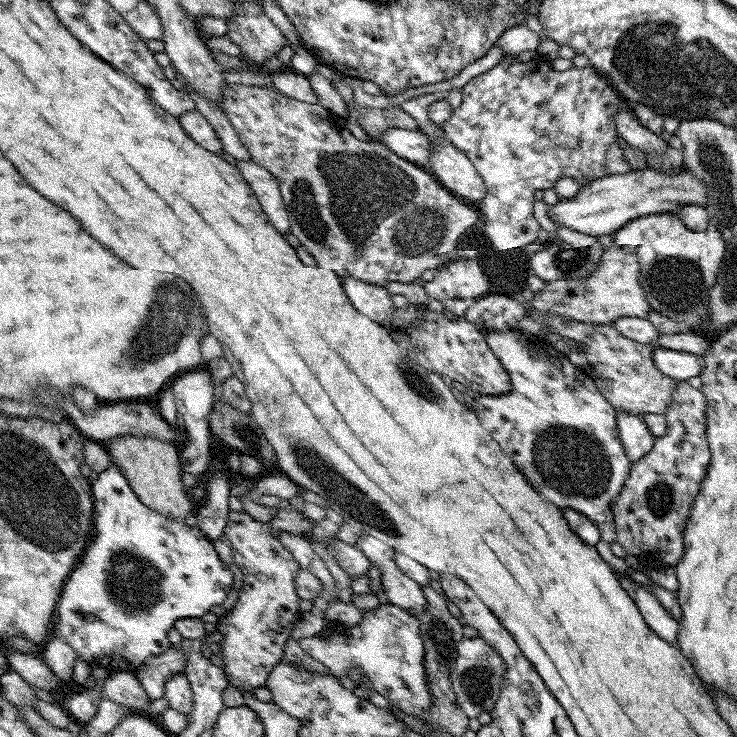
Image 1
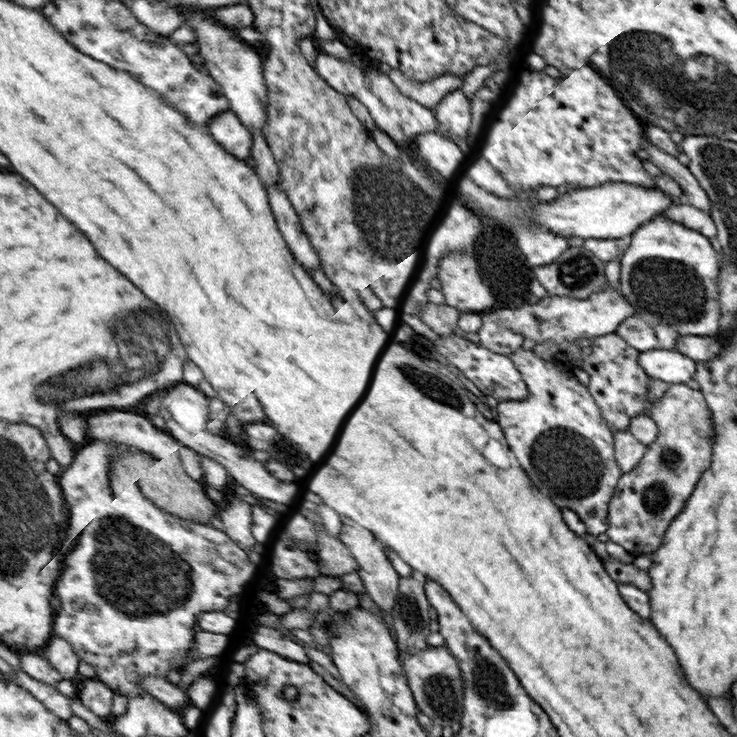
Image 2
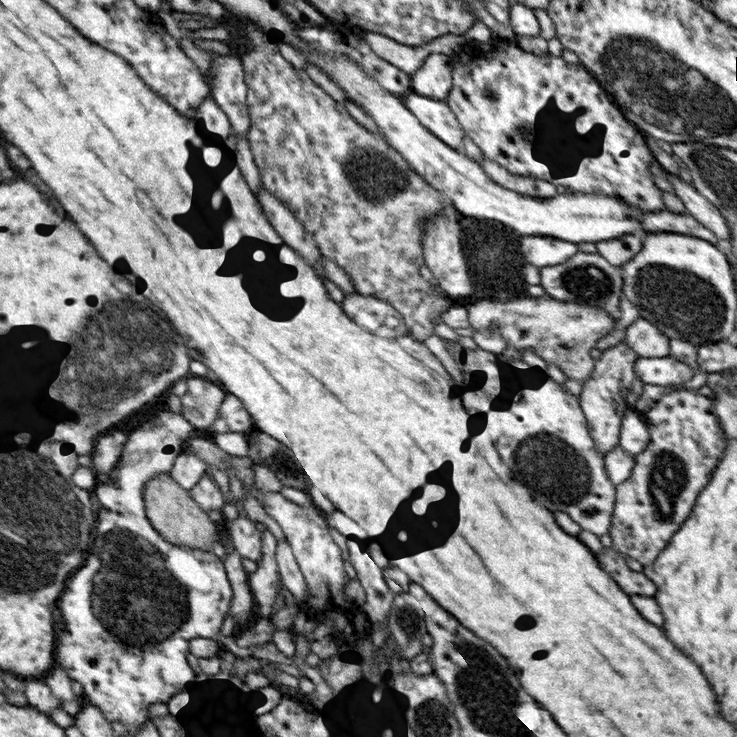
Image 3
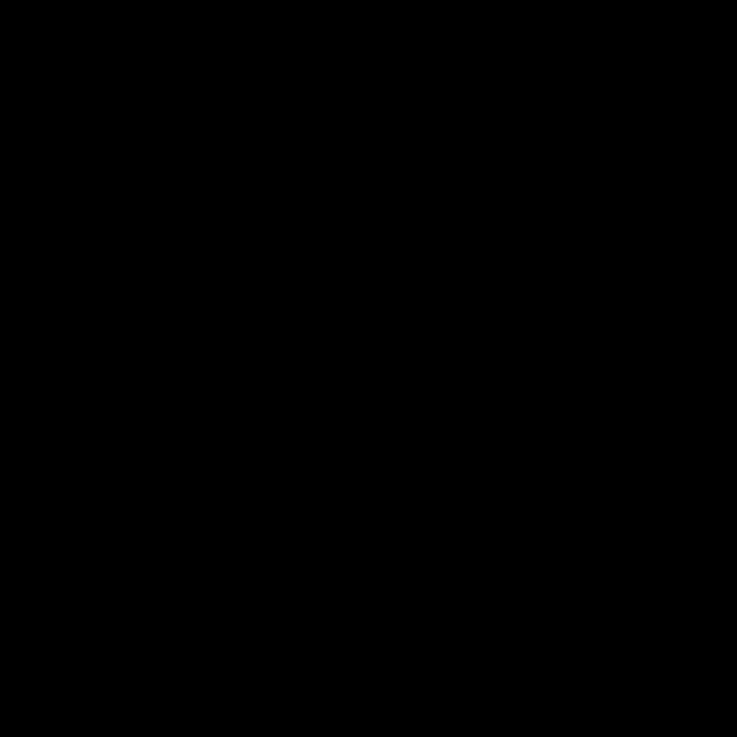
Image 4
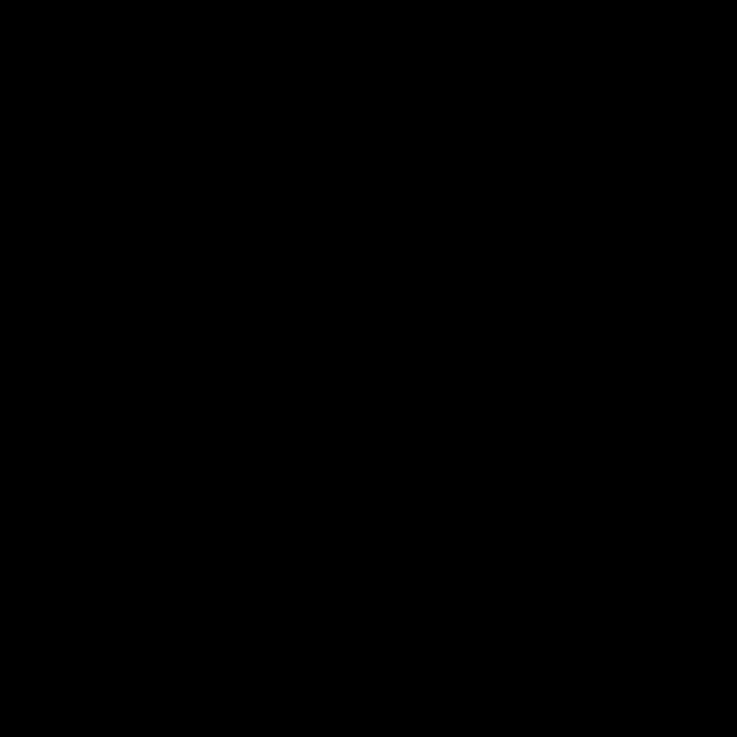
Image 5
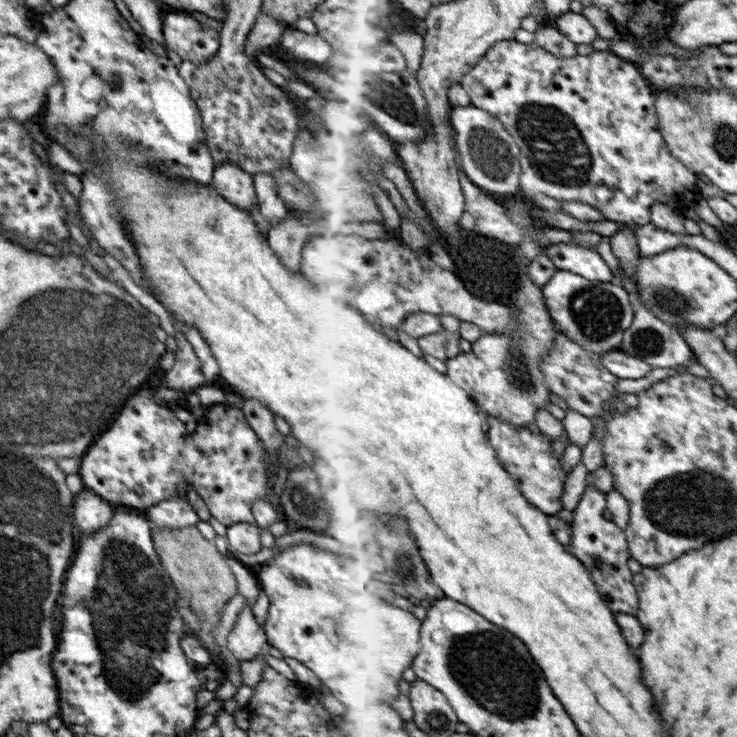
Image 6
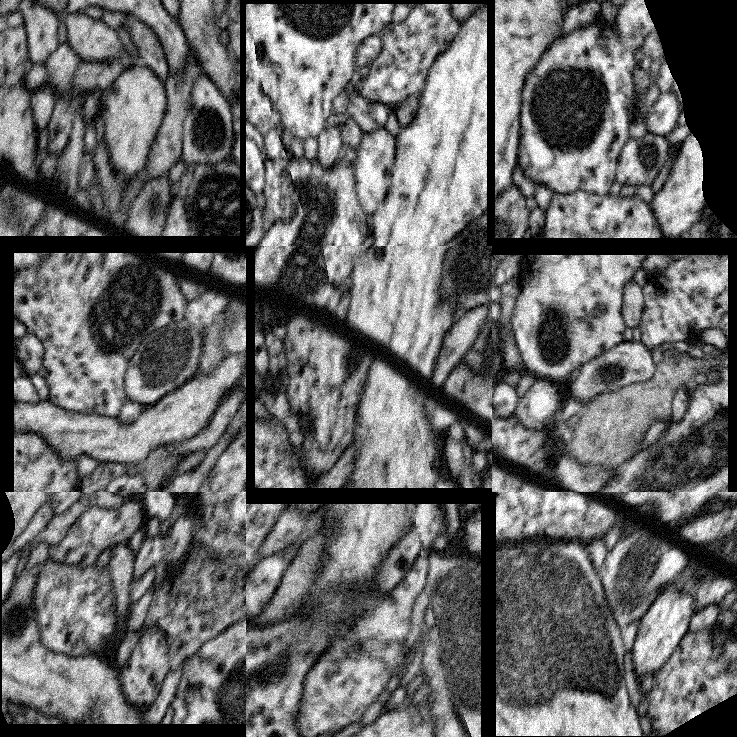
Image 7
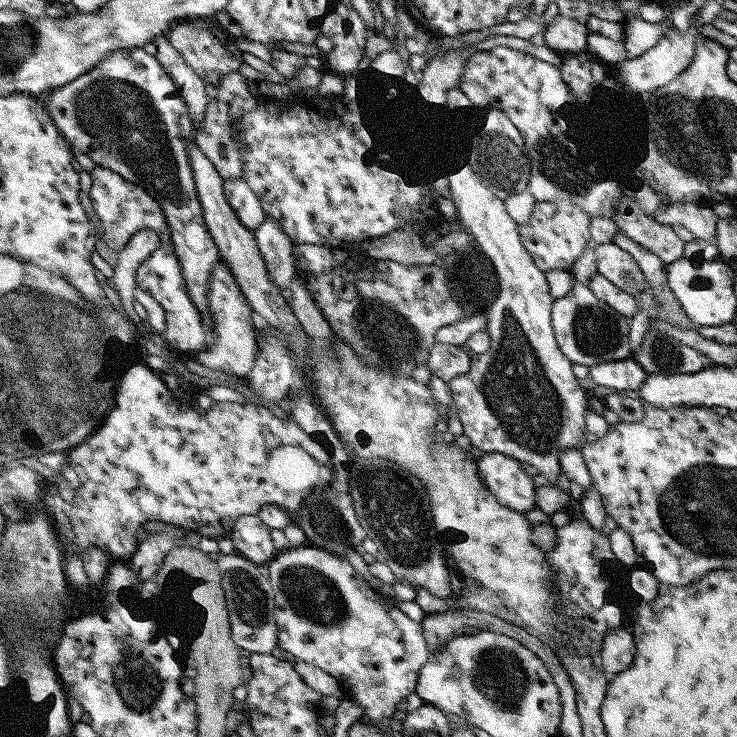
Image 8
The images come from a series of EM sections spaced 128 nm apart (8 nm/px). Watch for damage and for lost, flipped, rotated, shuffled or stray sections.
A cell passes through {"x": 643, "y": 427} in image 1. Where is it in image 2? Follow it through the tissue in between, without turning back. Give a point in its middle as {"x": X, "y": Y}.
{"x": 629, "y": 452}

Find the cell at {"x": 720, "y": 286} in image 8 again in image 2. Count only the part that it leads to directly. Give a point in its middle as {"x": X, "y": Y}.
{"x": 670, "y": 272}

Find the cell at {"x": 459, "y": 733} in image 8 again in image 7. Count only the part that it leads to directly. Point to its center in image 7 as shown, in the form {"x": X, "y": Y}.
{"x": 663, "y": 115}

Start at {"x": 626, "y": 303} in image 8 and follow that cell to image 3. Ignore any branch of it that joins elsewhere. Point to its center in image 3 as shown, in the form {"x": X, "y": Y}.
{"x": 543, "y": 252}

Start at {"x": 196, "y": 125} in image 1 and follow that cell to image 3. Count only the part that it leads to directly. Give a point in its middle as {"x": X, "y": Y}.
{"x": 212, "y": 119}

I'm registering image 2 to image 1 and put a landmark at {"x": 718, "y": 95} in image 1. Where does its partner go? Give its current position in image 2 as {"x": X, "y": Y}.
{"x": 722, "y": 113}

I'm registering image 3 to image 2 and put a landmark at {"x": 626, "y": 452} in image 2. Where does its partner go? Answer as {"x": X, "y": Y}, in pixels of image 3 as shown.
{"x": 619, "y": 456}

